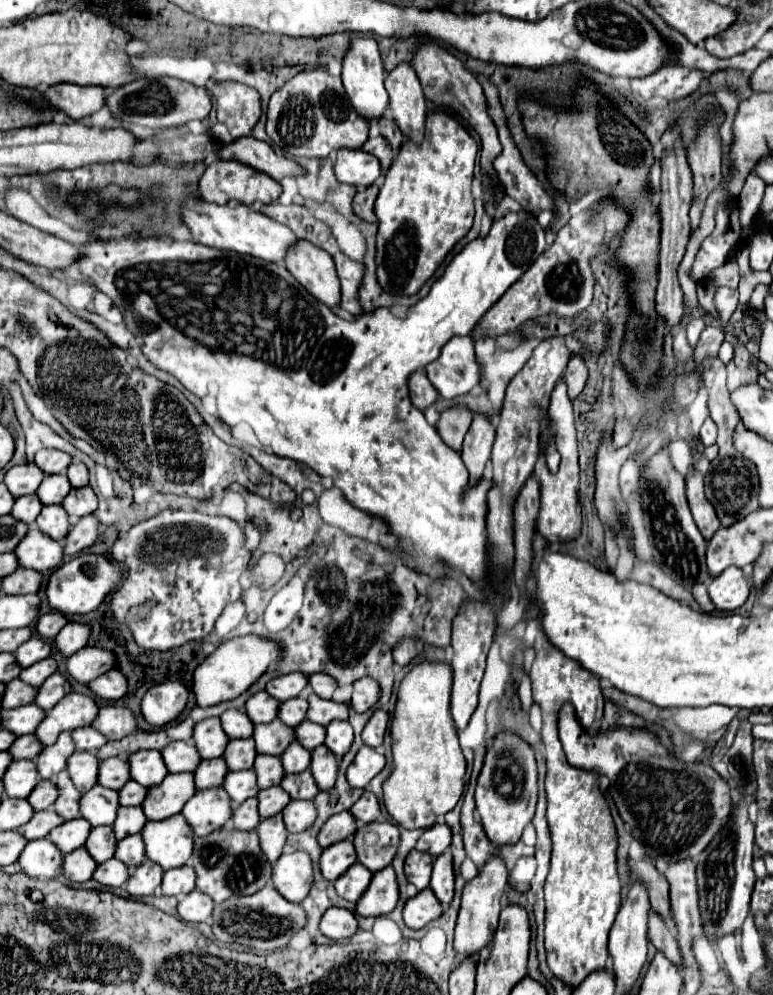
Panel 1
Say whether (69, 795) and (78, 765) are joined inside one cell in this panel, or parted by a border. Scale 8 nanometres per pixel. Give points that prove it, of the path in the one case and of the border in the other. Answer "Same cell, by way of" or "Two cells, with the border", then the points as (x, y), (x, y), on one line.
Two cells, with the border (66, 770), (70, 774), (70, 777), (72, 778), (72, 781), (74, 782), (76, 789), (79, 789), (80, 793), (83, 794)

